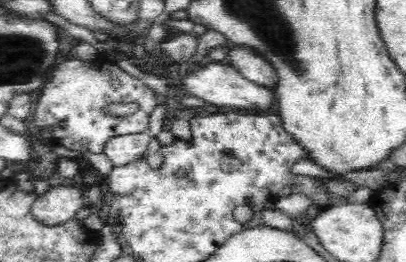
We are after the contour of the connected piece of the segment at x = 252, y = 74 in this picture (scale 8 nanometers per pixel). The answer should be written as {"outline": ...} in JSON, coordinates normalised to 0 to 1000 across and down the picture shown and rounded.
{"outline":[[[567,176],[562,214],[552,229],[594,275],[608,305],[626,317],[653,324],[660,336],[677,336],[685,317],[685,275],[675,248],[650,218],[626,210],[618,195],[611,198],[606,183]]]}

